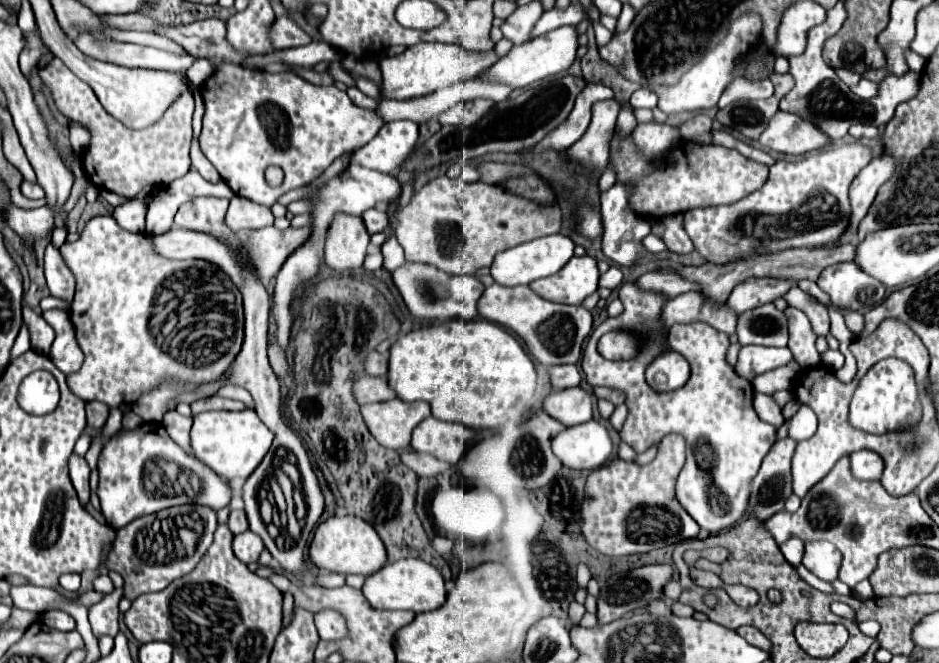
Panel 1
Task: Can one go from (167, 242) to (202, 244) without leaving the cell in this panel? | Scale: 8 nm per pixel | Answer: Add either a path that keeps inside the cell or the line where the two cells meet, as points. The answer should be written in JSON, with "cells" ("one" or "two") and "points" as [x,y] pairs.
{"cells":"one","points":[[185,249]]}

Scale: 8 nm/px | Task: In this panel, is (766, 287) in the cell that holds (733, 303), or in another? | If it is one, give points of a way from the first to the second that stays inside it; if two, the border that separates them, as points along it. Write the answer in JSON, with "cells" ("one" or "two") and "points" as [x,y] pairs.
{"cells":"one","points":[[749,290]]}

